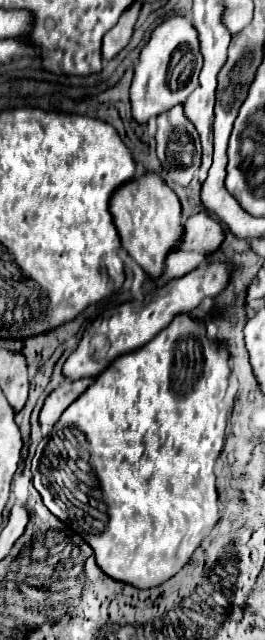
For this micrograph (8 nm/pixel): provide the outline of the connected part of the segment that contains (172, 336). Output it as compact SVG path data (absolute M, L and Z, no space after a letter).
M180 313L174 317L174 321L162 329L158 333L158 337L154 337L150 343L146 343L144 347L130 351L118 359L114 359L110 363L108 369L104 369L94 381L92 385L86 389L86 393L82 393L66 411L61 415L58 426L63 427L63 421L66 425L76 425L79 431L84 433L86 443L90 447L90 465L94 467L98 479L100 479L100 487L102 487L102 495L106 501L106 513L108 513L108 523L106 529L102 529L102 533L90 533L86 535L86 541L90 543L90 547L96 553L96 563L98 567L124 583L130 583L134 587L140 589L148 589L154 585L160 585L162 581L170 579L172 575L176 575L182 565L186 565L186 561L190 559L190 555L194 553L194 549L200 545L200 541L204 539L204 535L208 533L208 529L220 519L218 513L218 495L216 495L216 485L214 485L214 463L222 451L222 441L224 441L224 429L228 425L228 409L224 405L224 397L226 397L226 389L230 383L230 351L228 345L224 341L212 341L206 335L206 325L202 319L196 319L192 313Z

